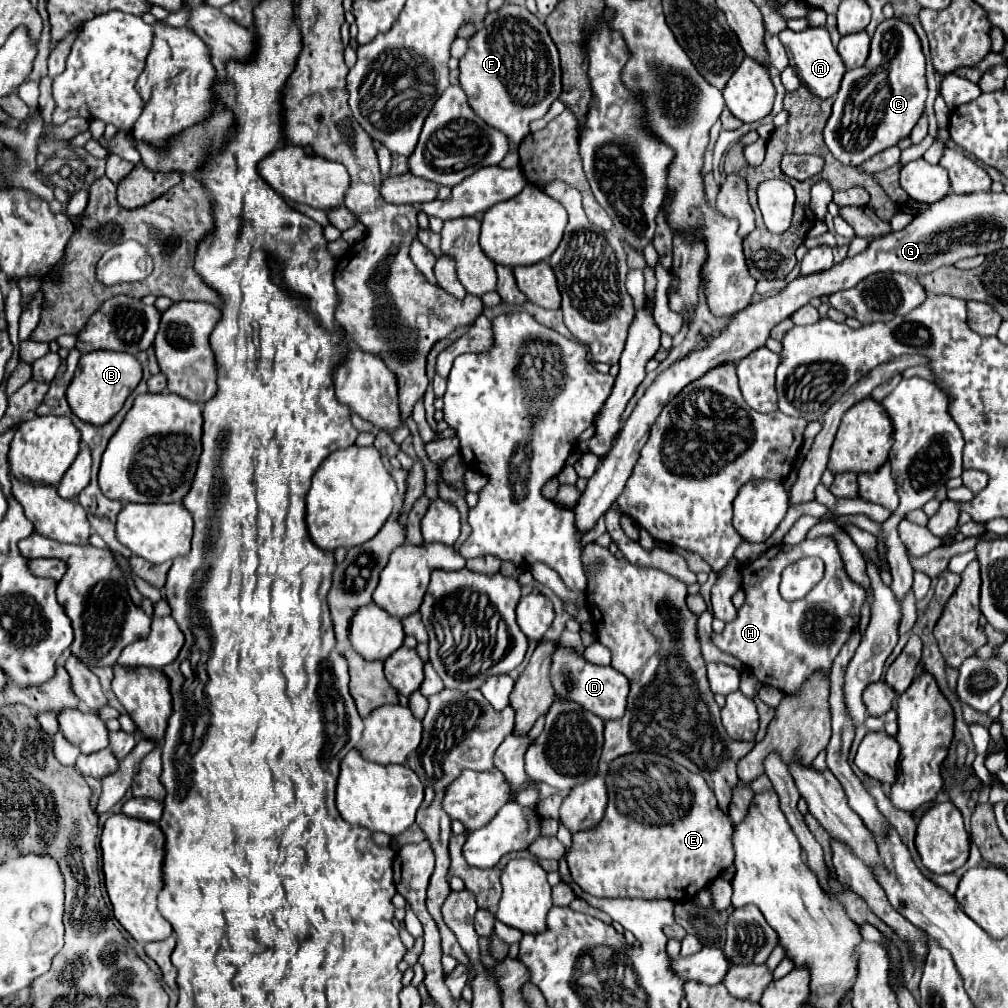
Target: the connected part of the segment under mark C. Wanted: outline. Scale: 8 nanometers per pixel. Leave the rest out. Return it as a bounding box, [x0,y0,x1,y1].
[824,16,926,166]

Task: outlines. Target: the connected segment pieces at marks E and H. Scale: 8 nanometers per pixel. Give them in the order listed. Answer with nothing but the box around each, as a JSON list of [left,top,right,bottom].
[[566,752,732,900],[710,536,866,694]]

